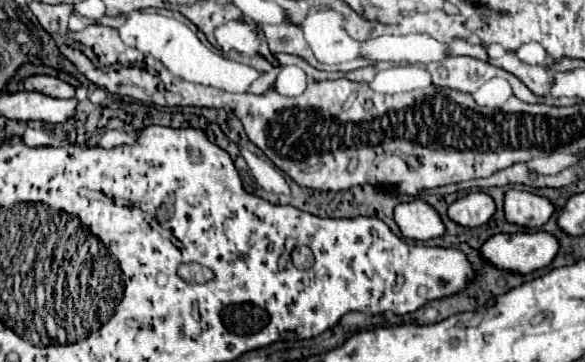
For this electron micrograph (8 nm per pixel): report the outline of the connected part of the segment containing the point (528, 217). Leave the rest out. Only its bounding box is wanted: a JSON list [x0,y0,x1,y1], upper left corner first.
[504,189,554,229]

